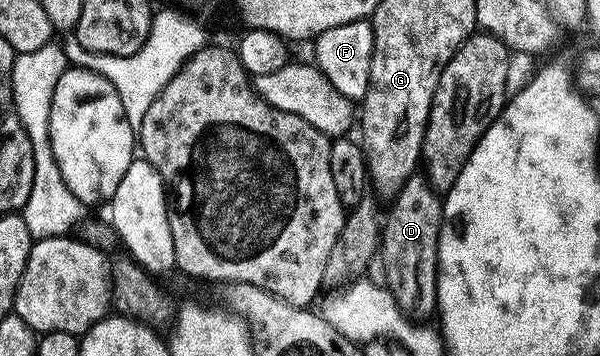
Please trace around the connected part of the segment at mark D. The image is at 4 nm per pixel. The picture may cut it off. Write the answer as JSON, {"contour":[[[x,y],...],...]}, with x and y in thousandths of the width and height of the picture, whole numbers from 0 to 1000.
{"contour":[[[690,486],[662,539],[653,562],[655,584],[645,593],[638,615],[635,688],[632,697],[632,739],[642,747],[642,784],[655,831],[662,837],[670,874],[685,890],[723,882],[728,874],[728,702],[738,624],[738,559],[723,537],[720,517],[707,489]]]}

